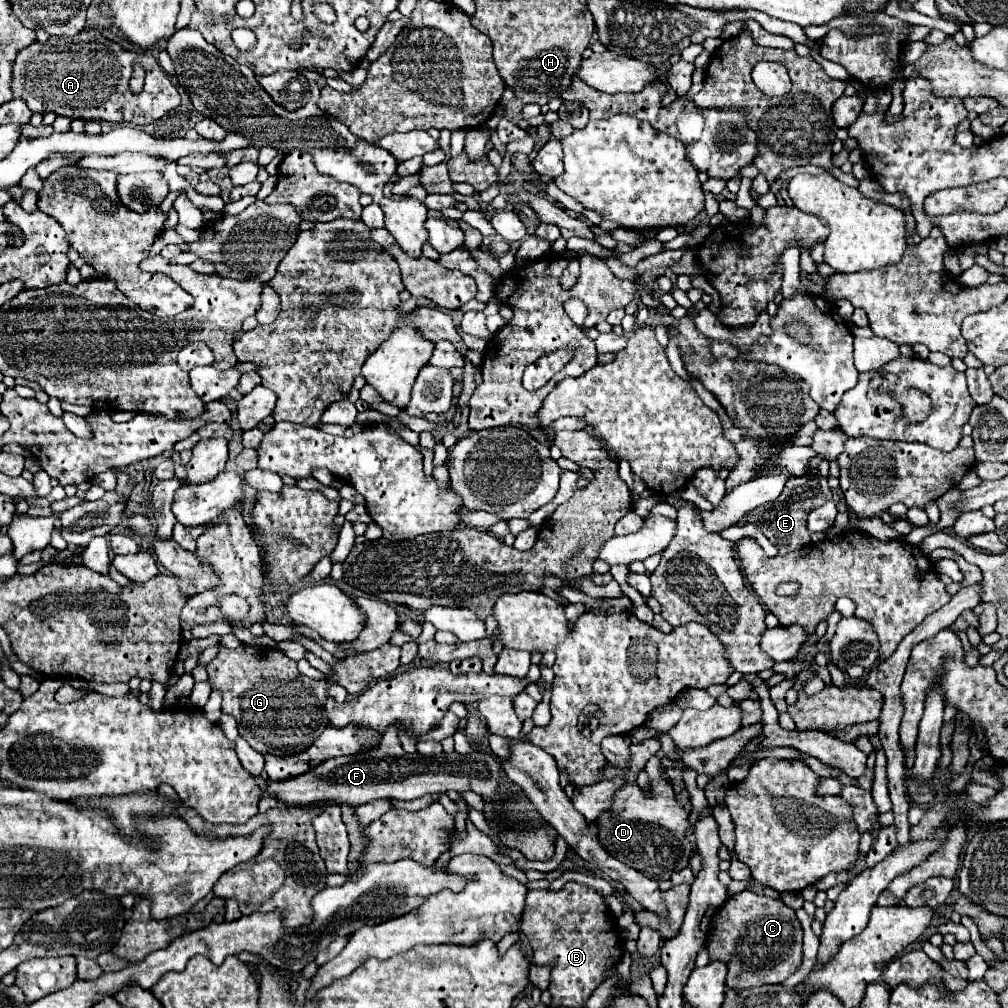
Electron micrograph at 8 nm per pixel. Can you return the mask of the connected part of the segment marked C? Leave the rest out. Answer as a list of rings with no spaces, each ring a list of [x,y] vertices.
[[[743,890],[731,896],[711,918],[707,948],[711,960],[727,962],[729,988],[753,988],[761,984],[779,984],[801,966],[803,930],[795,912],[781,900],[757,896]]]

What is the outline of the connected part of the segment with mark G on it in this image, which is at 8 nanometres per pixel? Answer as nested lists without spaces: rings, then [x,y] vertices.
[[[241,644],[235,650],[219,648],[217,658],[207,664],[207,682],[213,690],[221,690],[223,694],[223,712],[231,714],[237,720],[239,736],[247,738],[251,748],[259,750],[261,754],[269,752],[275,756],[283,754],[297,754],[311,746],[315,738],[327,728],[327,716],[323,714],[323,702],[327,700],[327,682],[325,680],[311,680],[299,674],[297,664],[287,658],[277,648],[263,648],[263,646],[245,646]]]

